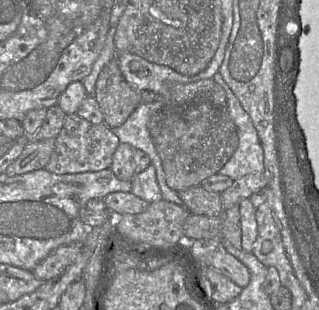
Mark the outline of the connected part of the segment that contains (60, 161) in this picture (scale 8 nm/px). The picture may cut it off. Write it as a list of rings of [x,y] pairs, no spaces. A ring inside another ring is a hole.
[[[77,113],[66,115],[64,124],[55,138],[55,148],[45,169],[55,174],[100,171],[110,168],[113,154],[121,143],[104,122],[93,124]]]

